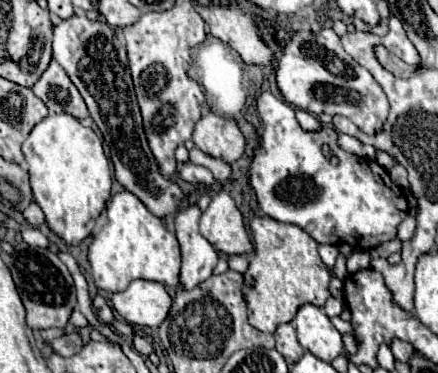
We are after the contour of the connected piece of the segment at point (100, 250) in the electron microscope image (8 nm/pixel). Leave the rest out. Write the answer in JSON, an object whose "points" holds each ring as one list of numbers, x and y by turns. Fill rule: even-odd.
{"points":[[122,191,106,205,106,223,90,241,88,261,96,287,106,293,124,291,134,279,148,279,164,283,166,287,176,287,180,275,180,245,136,195]]}

